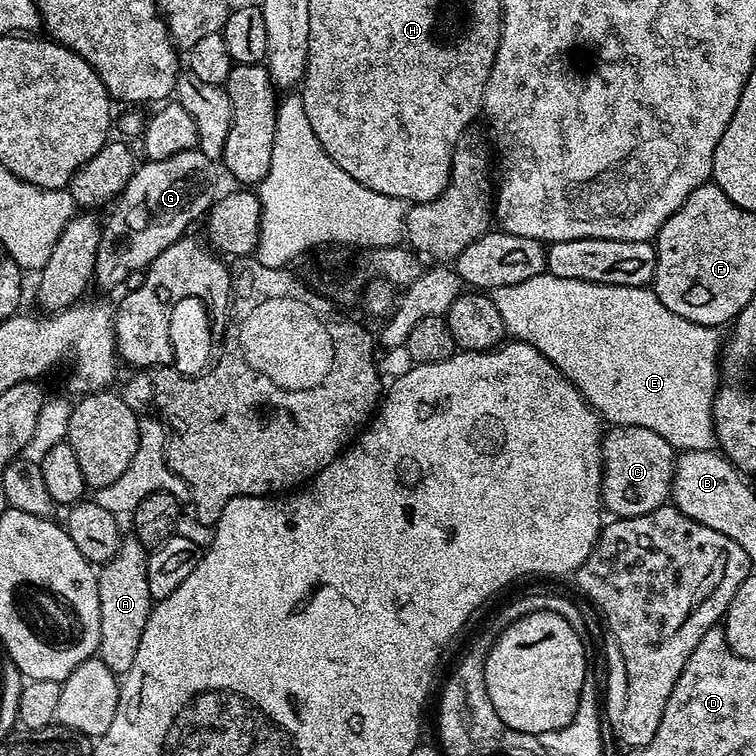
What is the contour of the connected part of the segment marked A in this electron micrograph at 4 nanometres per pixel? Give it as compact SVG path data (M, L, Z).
M128 534L120 541L120 548L107 563L99 569L98 614L100 615L99 660L110 671L123 674L134 666L134 654L138 654L138 642L142 642L142 630L146 630L146 618L152 613L153 599L150 582L146 582L148 552Z

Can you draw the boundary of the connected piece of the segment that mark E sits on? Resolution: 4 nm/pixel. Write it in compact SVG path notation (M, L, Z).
M547 274L535 276L526 282L518 282L514 286L502 286L491 293L492 301L498 306L498 314L502 314L505 333L512 340L521 340L524 344L534 346L545 358L562 373L571 384L582 394L584 401L596 411L601 421L612 426L644 426L646 430L654 430L654 434L662 434L670 446L680 452L690 450L706 450L716 444L716 427L712 421L712 403L720 384L720 369L718 361L722 351L722 334L720 328L707 328L701 324L690 322L674 310L666 307L656 297L651 287L635 288L634 286L618 286L617 284L595 284L570 278L554 278Z

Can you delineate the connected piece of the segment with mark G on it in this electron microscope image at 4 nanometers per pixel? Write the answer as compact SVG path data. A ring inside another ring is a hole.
M198 148L180 151L167 160L151 160L141 163L132 175L130 182L121 192L110 218L101 227L98 254L95 255L95 274L93 281L104 290L114 290L130 276L151 267L154 258L160 256L174 242L183 237L191 228L193 220L200 219L215 203L216 194L212 188L216 182L215 163L206 158Z

